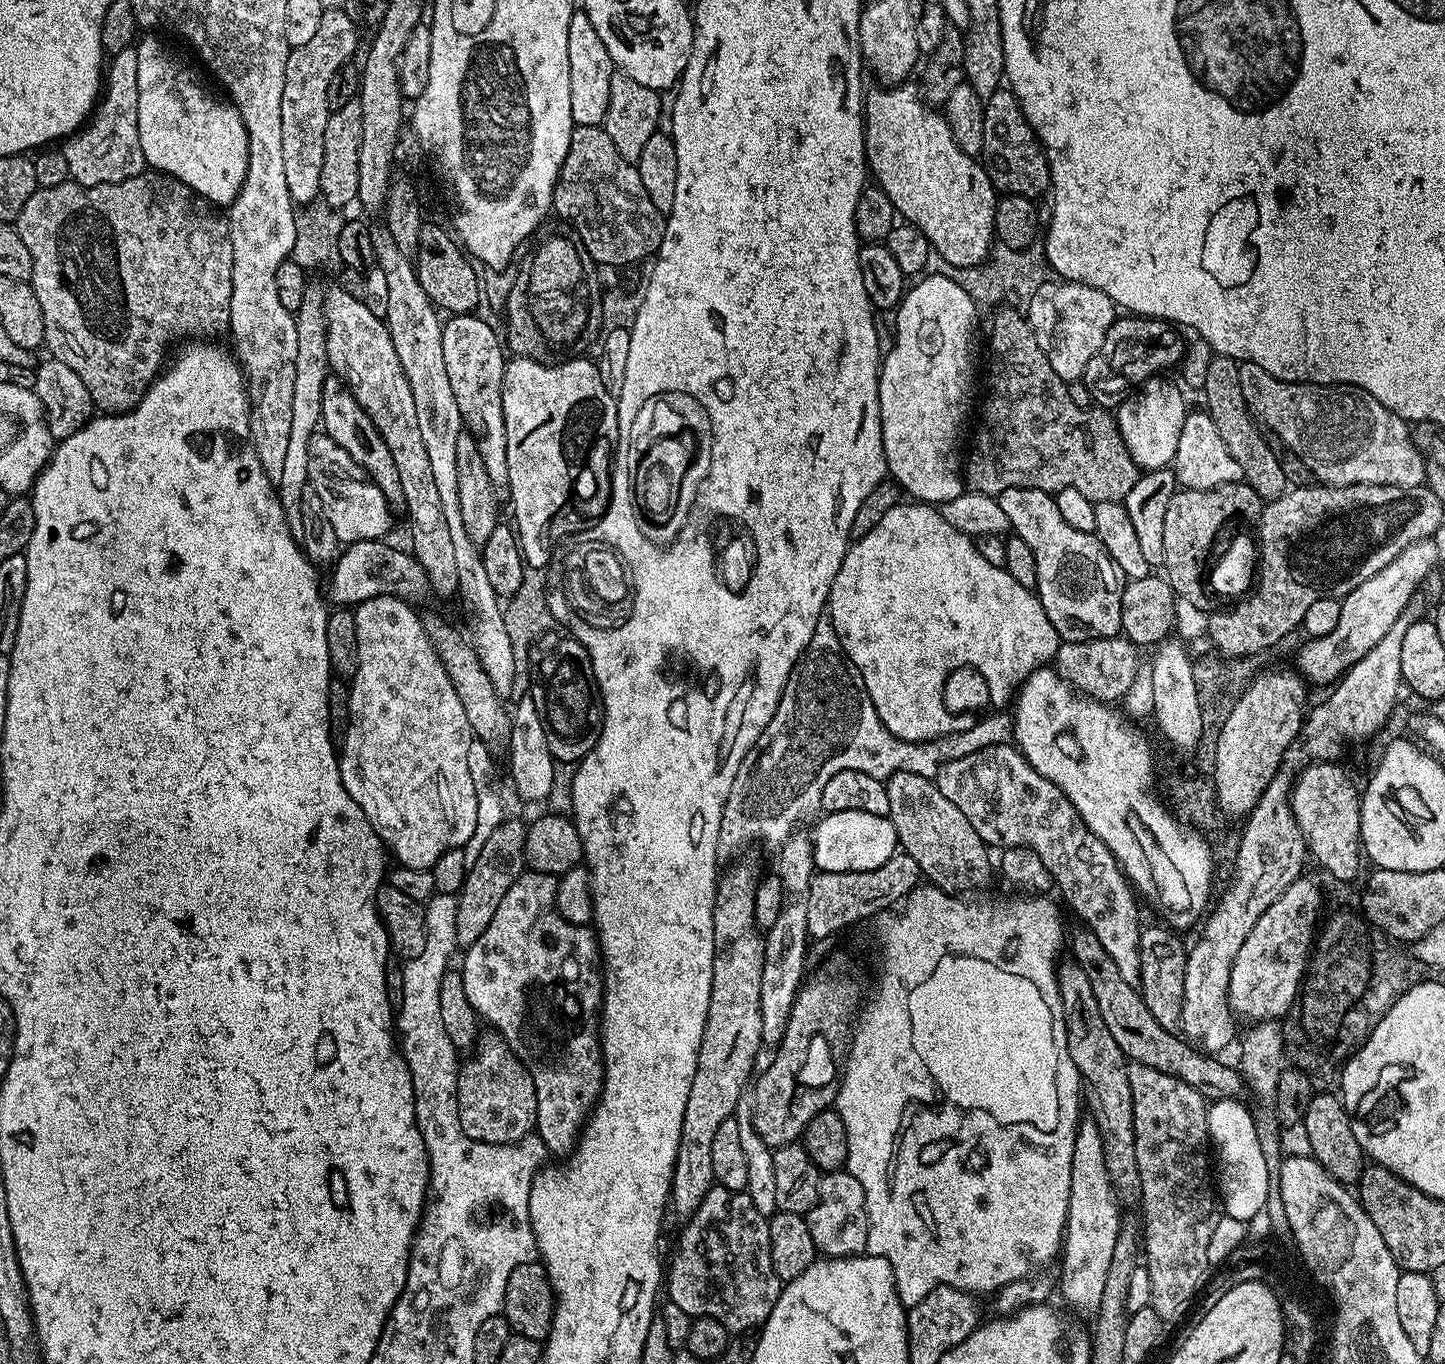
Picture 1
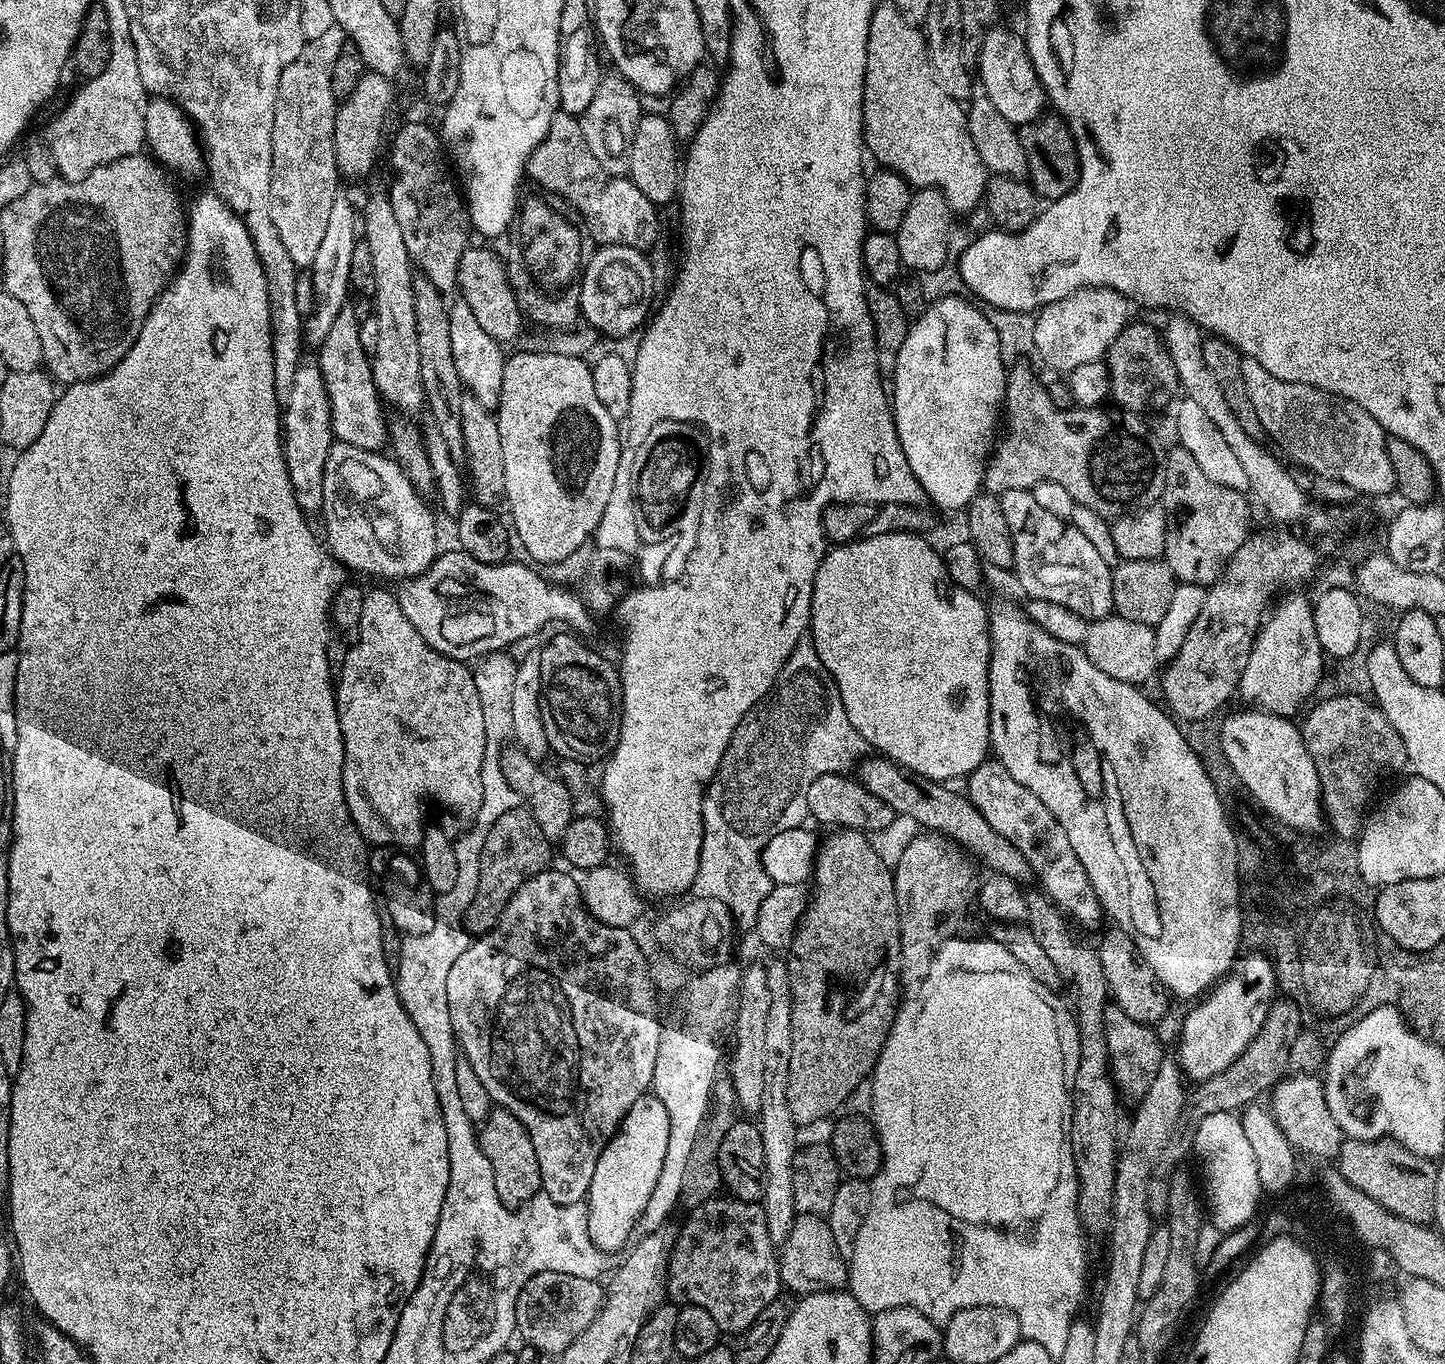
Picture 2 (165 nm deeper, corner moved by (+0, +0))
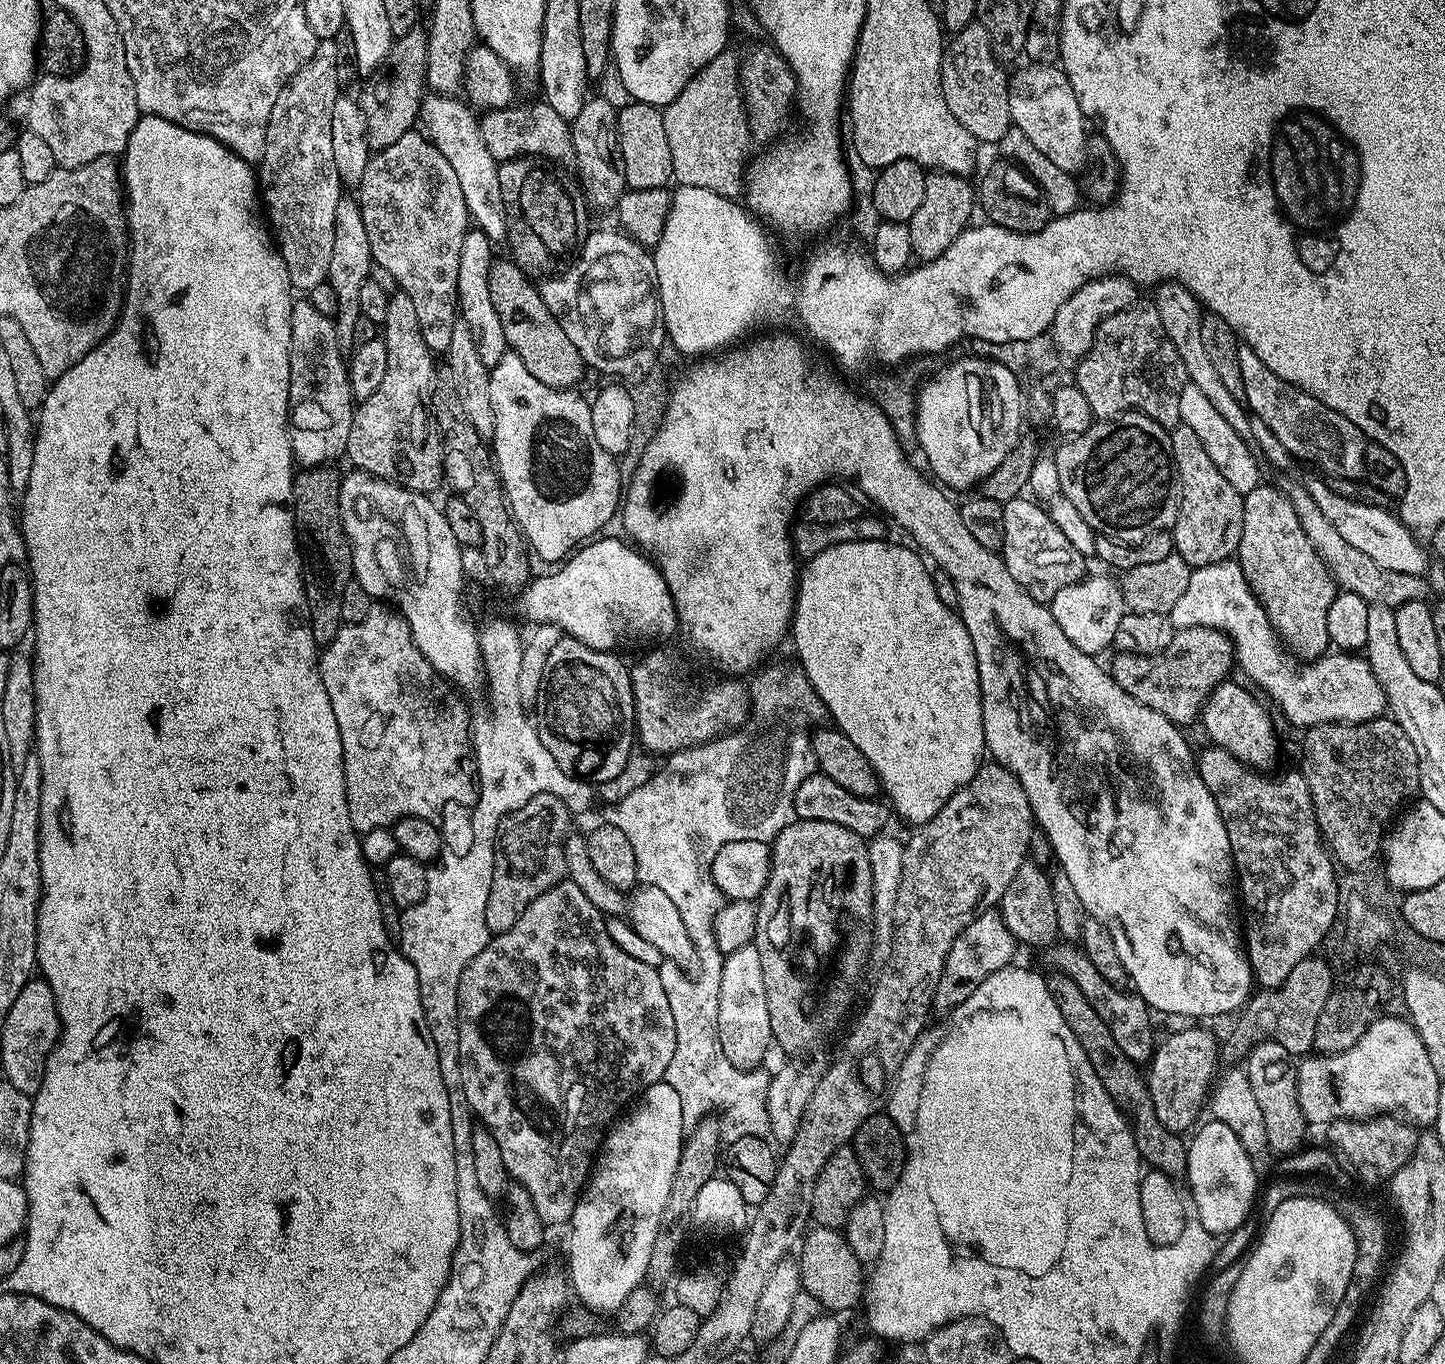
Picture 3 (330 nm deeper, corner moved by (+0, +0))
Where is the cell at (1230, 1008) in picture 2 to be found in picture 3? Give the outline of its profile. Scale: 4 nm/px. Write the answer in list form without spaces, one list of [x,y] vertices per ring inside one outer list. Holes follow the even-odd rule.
[[[1184,1028],[1181,1032],[1166,1037],[1161,1044],[1159,1041],[1152,1053],[1152,1069],[1148,1074],[1146,1072],[1146,1085],[1158,1121],[1166,1130],[1184,1134],[1188,1127],[1191,1129],[1201,1119],[1200,1111],[1203,1108],[1205,1111],[1214,1075],[1218,1070],[1216,1060],[1218,1064],[1218,1040],[1216,1044],[1215,1038],[1204,1028]]]

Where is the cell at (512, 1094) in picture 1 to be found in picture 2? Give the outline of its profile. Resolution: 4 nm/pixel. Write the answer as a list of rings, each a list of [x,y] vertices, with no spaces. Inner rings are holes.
[[[493,1107],[489,1116],[479,1125],[478,1139],[482,1154],[490,1158],[490,1166],[494,1170],[494,1186],[498,1196],[507,1208],[516,1210],[520,1205],[528,1203],[541,1191],[540,1171],[538,1170],[538,1154],[534,1154],[534,1142],[530,1142],[530,1134],[506,1109]]]

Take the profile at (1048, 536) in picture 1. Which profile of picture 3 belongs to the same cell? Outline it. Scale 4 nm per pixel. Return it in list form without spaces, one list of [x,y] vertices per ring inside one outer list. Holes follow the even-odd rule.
[[[1017,498],[1004,505],[1004,546],[1002,555],[1006,570],[1014,574],[1014,582],[1036,600],[1050,602],[1062,586],[1070,586],[1086,575],[1086,557],[1070,544],[1062,530],[1035,499]]]

